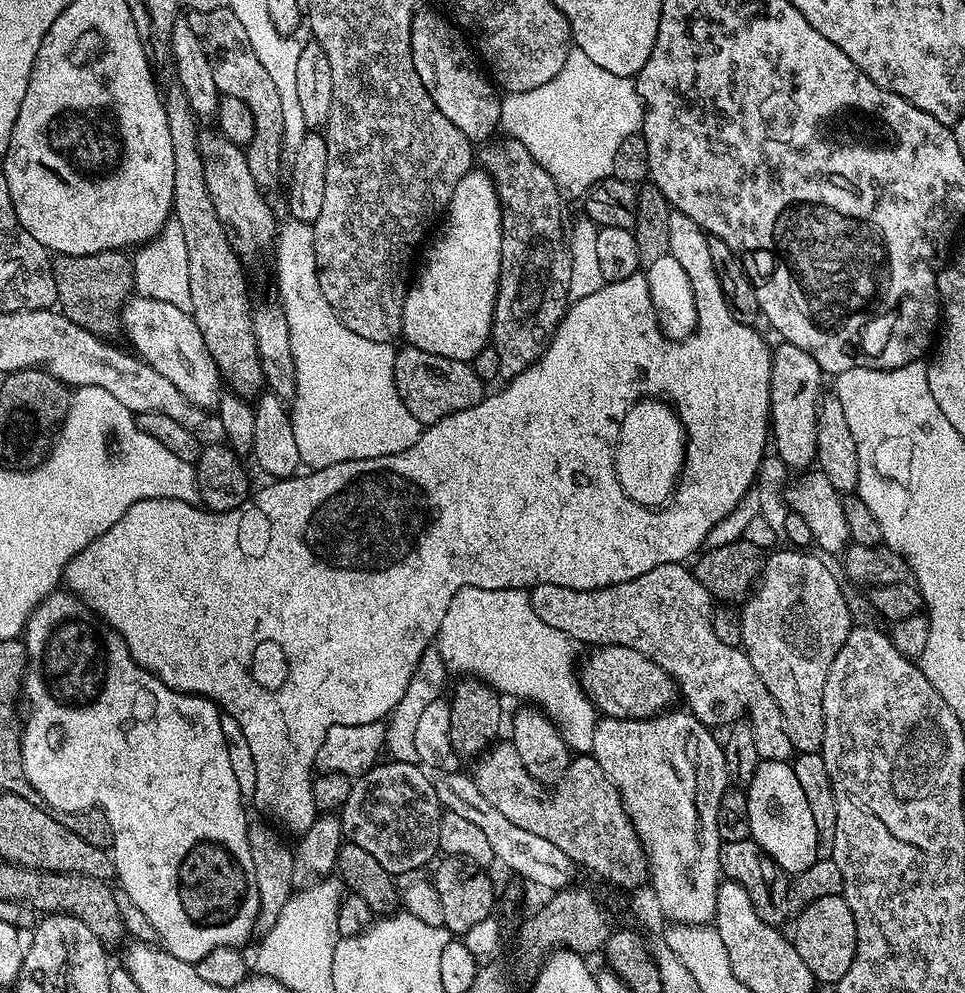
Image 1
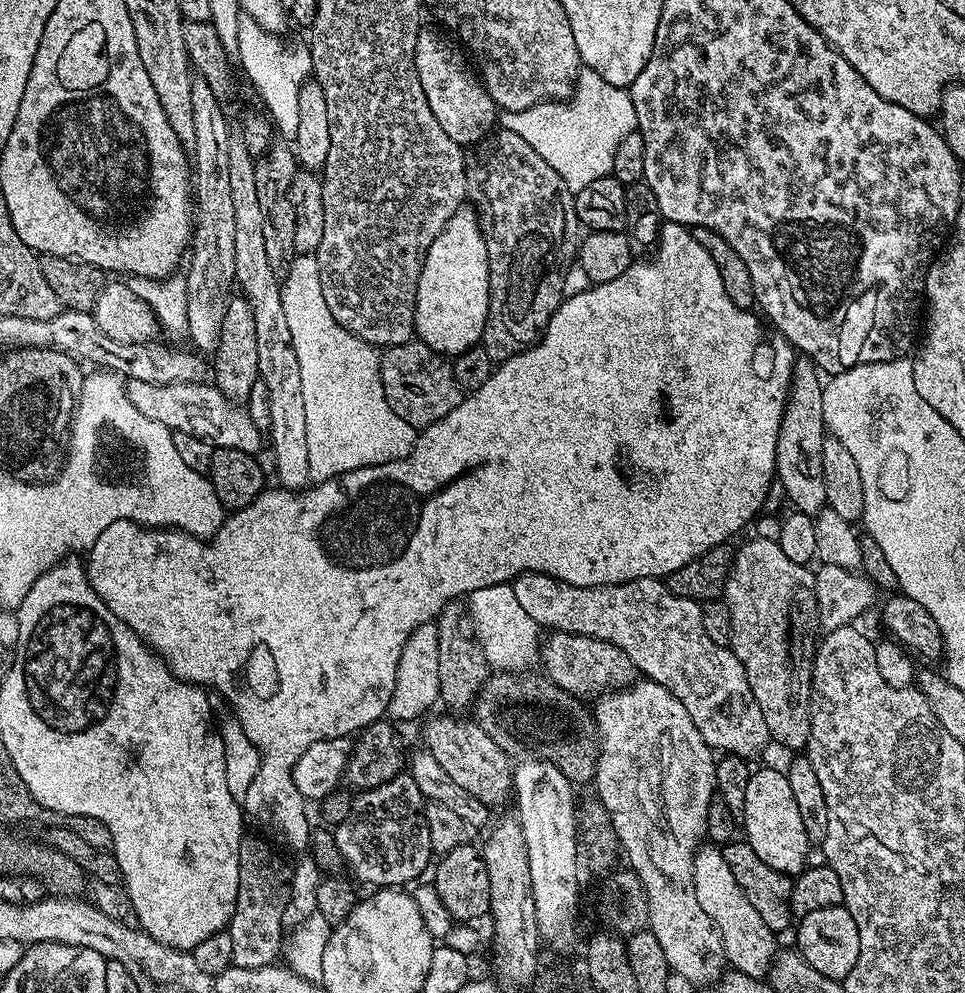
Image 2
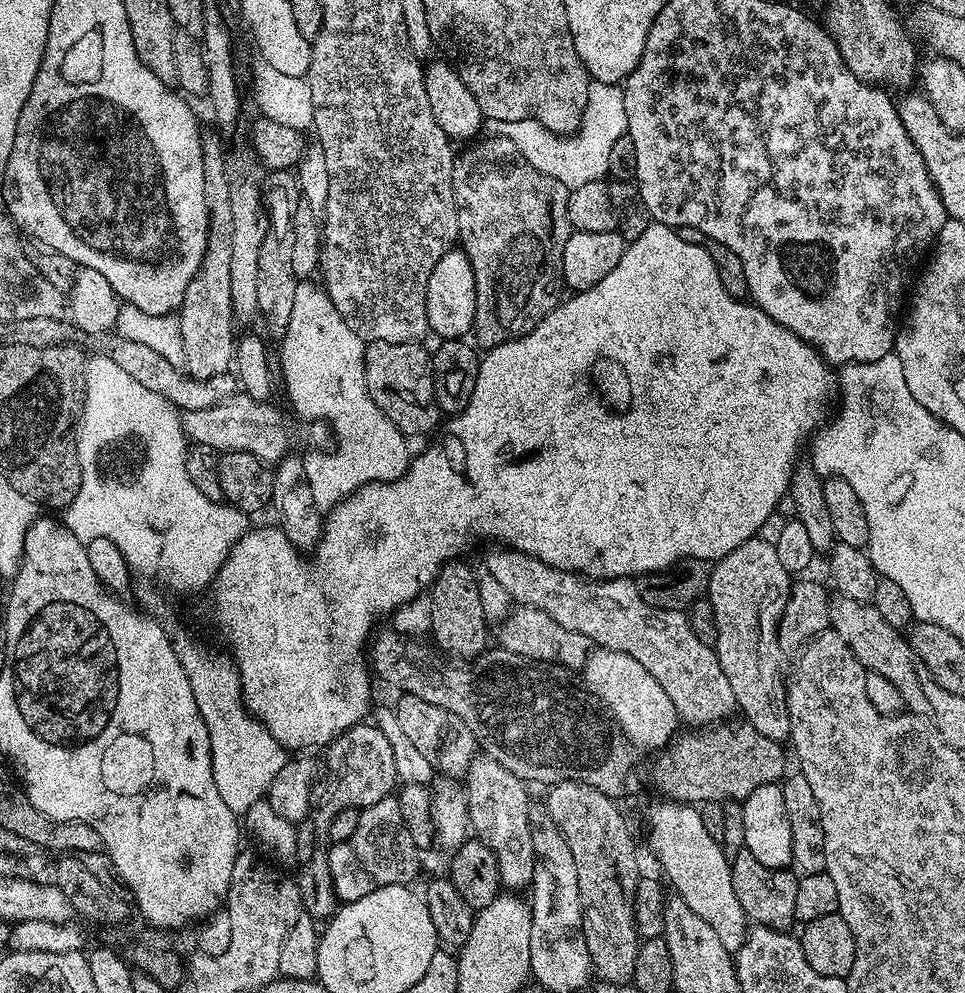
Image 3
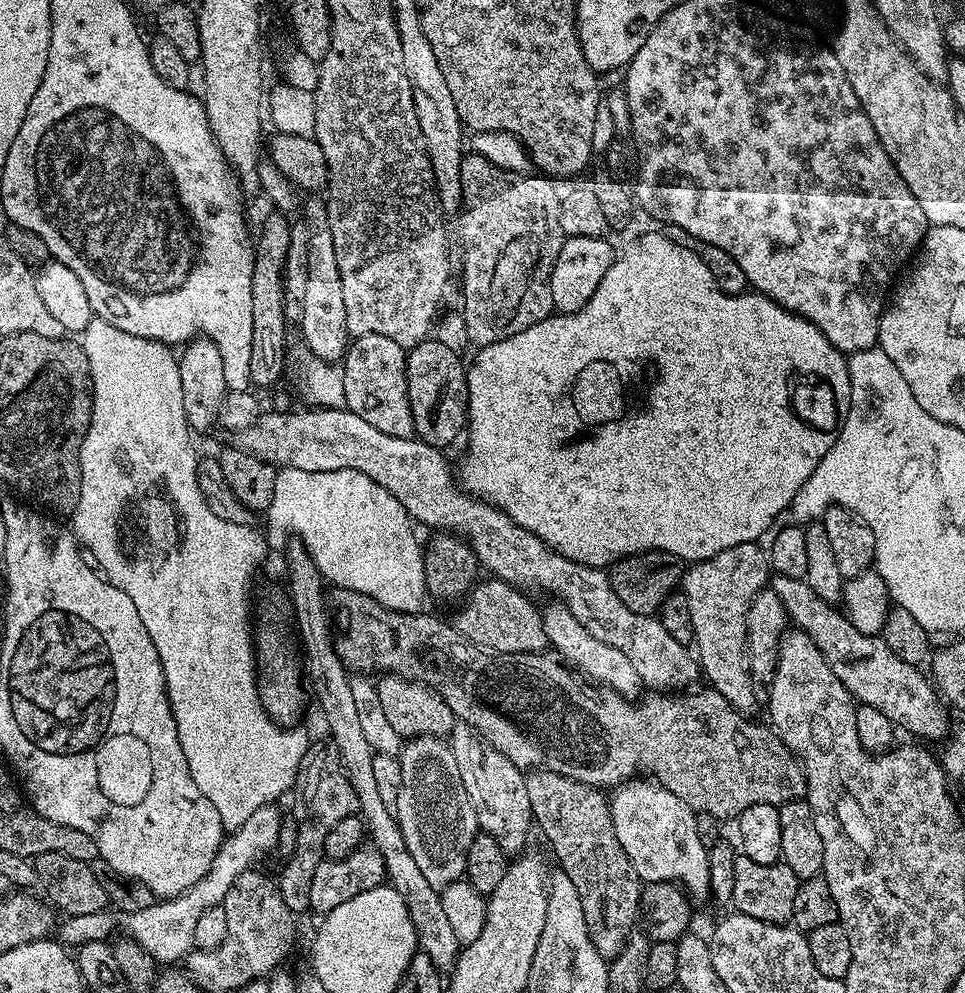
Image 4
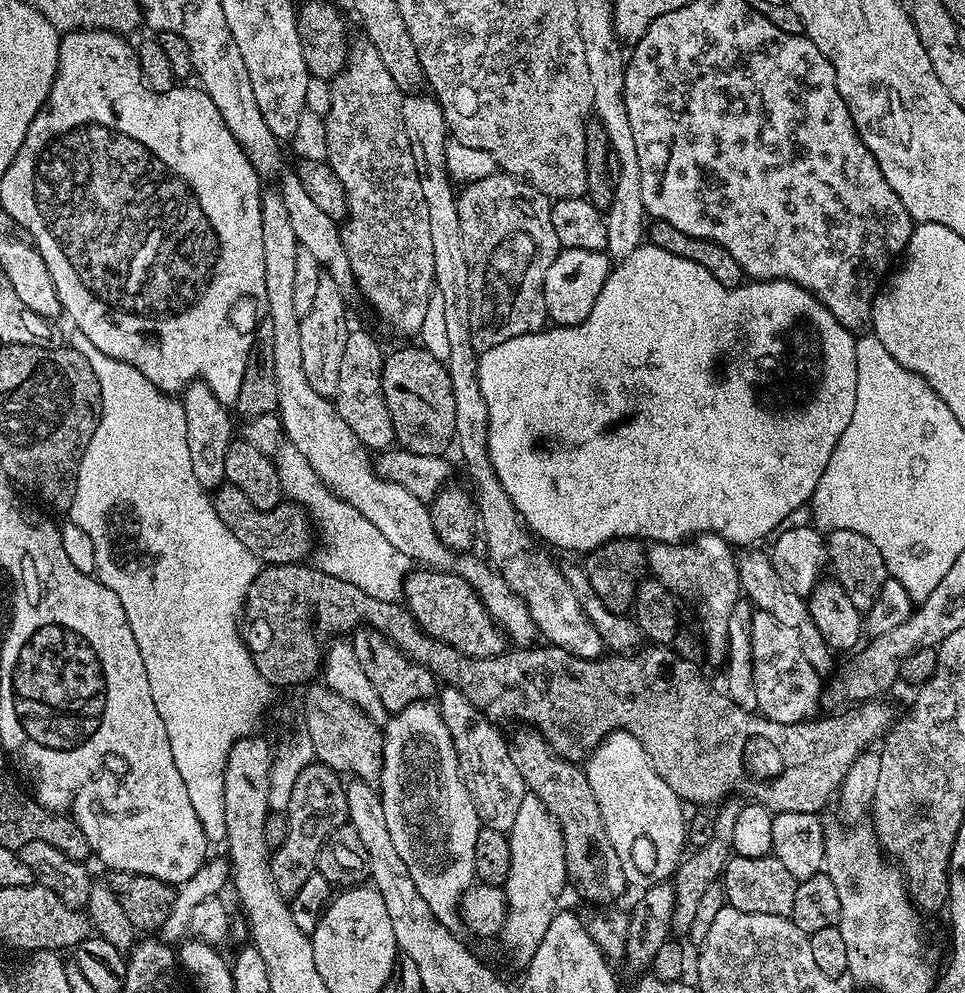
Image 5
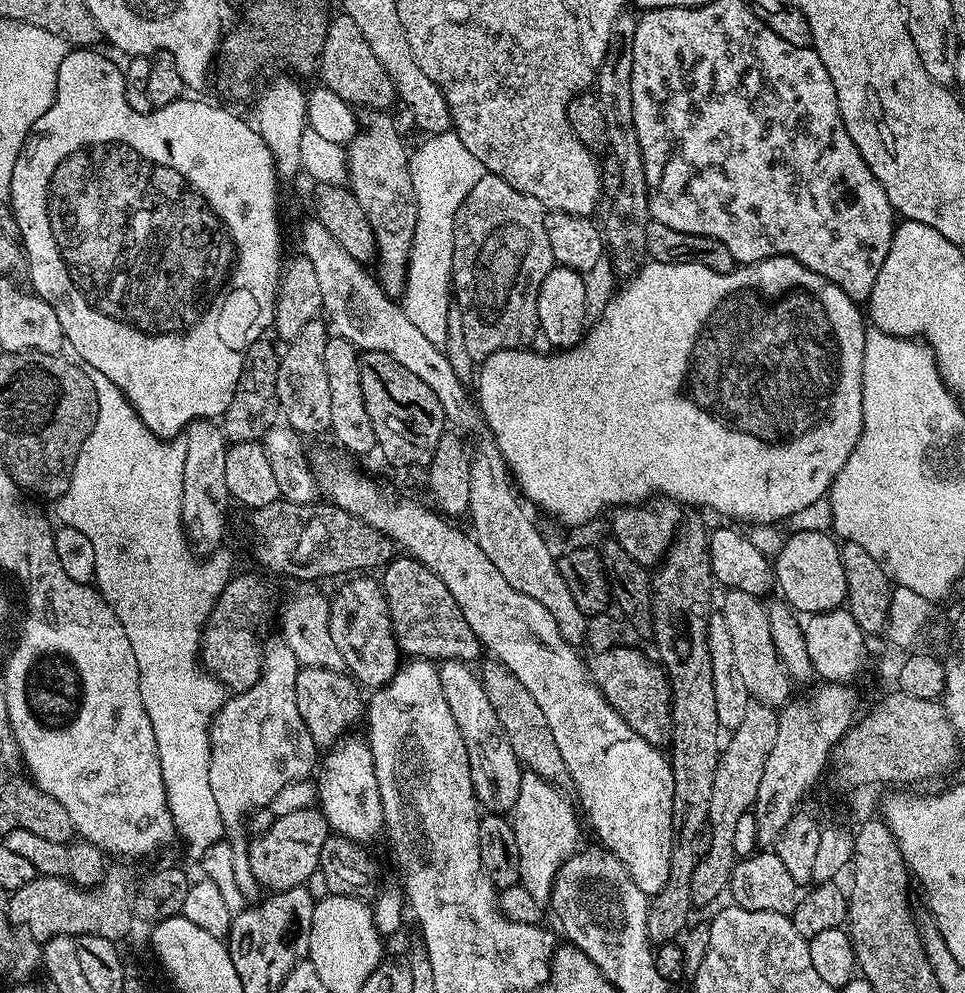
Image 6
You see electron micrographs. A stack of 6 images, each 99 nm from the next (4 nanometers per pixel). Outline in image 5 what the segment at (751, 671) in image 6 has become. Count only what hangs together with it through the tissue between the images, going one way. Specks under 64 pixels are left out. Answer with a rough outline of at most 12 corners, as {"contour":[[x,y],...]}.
{"contour":[[752,614],[759,715],[779,724],[815,717],[822,676],[794,634]]}

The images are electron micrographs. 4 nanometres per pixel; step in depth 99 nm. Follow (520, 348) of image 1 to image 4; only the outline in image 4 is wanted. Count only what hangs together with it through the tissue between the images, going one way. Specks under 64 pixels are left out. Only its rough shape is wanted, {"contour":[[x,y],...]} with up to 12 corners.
{"contour":[[461,159],[469,345],[553,315],[543,174]]}

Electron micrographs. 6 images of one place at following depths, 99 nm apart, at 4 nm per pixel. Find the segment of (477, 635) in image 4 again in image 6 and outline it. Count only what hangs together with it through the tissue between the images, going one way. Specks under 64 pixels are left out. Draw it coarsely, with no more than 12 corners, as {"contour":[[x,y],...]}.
{"contour":[[409,555],[382,569],[401,653],[473,662],[481,642],[445,582]]}

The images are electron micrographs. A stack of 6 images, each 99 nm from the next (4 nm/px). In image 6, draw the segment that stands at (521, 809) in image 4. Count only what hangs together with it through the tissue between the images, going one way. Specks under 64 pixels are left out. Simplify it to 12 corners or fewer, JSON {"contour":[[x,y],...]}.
{"contour":[[439,661],[477,805],[508,814],[522,765],[479,675]]}

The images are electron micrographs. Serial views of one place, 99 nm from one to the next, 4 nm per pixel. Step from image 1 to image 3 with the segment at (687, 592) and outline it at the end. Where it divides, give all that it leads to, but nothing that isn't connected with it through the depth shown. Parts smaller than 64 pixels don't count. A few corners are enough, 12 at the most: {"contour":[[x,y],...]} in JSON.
{"contour":[[493,547],[517,605],[630,654],[681,721],[736,708],[715,647],[631,579],[590,580]]}

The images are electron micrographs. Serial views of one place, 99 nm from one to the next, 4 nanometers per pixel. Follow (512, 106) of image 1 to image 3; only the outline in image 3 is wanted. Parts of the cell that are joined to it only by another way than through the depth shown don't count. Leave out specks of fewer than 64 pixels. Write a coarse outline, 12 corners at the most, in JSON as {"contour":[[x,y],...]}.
{"contour":[[591,81],[566,137],[488,119],[536,170],[571,190],[607,177],[628,131],[623,89]]}

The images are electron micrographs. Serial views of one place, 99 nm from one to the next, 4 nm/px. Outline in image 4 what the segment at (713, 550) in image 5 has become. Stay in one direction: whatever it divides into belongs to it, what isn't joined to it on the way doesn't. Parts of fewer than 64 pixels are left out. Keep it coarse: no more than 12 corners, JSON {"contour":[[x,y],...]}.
{"contour":[[759,543],[682,577],[707,683],[752,714],[747,614],[770,580]]}

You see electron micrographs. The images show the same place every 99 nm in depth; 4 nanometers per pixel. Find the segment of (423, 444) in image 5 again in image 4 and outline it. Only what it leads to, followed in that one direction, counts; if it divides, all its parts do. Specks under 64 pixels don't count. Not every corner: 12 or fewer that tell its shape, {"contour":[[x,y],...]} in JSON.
{"contour":[[437,338],[407,349],[415,435],[444,450],[468,423],[468,370]]}

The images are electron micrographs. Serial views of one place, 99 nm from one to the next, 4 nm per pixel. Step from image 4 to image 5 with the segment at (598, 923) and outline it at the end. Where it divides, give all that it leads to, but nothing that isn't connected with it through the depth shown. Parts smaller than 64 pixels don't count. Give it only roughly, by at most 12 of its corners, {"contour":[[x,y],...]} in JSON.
{"contour":[[527,726],[510,758],[562,830],[571,887],[618,899],[622,874],[585,769]]}

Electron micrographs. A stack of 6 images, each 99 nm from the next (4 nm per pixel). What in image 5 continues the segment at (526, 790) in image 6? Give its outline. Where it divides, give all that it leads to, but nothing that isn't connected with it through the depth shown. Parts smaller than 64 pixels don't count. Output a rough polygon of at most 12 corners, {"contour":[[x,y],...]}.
{"contour":[[525,794],[498,940],[534,958],[569,883],[558,822]]}

